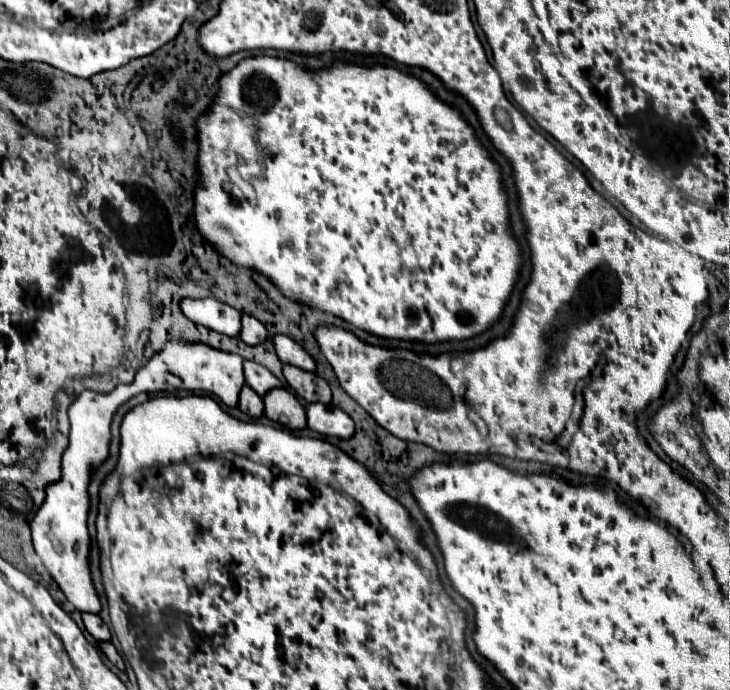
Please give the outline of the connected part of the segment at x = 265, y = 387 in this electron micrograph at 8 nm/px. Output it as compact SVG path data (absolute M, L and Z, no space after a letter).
M253 360L245 362L243 370L245 370L245 382L247 382L259 396L267 394L271 388L281 386L281 382L279 382L267 368L255 364Z

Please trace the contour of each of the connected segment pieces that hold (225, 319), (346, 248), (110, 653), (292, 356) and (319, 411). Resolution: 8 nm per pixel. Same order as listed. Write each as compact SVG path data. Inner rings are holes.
M183 298L179 302L179 308L191 322L211 328L219 334L237 336L241 330L241 314L235 308L217 302L213 298L203 298L203 300Z
M249 58L221 78L221 92L215 98L215 106L211 114L199 118L197 126L201 140L201 186L195 190L195 220L199 232L215 246L215 250L219 250L219 254L227 256L231 262L269 276L287 298L333 312L335 316L341 316L357 328L377 336L423 342L471 338L501 316L517 280L521 254L515 238L509 232L507 196L503 192L499 168L495 162L491 162L487 150L477 142L473 130L467 126L461 114L455 108L439 102L421 80L385 66L363 68L357 64L337 62L329 70L311 74L285 58ZM237 174L249 180L249 184L255 188L255 206L251 206L249 198L241 194L241 188L235 182Z
M99 642L99 648L103 650L103 654L119 668L119 670L125 670L125 664L123 664L123 658L119 656L119 652L115 650L115 646L111 642Z
M273 336L273 346L275 346L275 352L279 352L279 360L283 364L293 364L293 366L299 366L303 370L315 370L315 362L313 358L291 338L287 336Z
M309 404L307 406L307 426L323 436L349 438L353 436L353 420L333 404Z

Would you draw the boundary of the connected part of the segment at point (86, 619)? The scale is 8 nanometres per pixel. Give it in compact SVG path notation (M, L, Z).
M81 614L83 618L83 624L87 628L87 632L95 638L95 640L109 640L111 638L111 632L109 628L101 622L101 618L97 614Z

